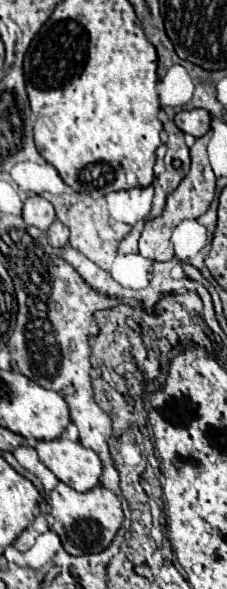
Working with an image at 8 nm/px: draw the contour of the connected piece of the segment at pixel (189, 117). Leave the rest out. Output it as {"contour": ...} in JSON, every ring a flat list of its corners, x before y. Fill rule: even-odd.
{"contour":[[200,108,178,112,174,116,174,122,184,134,192,134,194,138,204,136,210,130,210,114]]}

